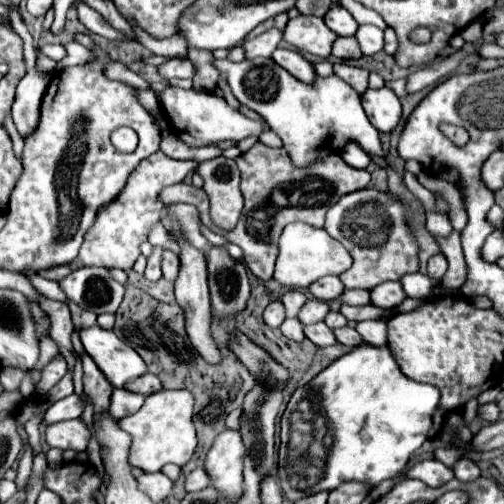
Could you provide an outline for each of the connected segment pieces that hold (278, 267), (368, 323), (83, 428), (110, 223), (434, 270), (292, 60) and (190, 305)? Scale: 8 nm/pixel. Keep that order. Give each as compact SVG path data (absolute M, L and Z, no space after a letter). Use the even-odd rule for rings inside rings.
M295 222L295 224L287 224L279 238L279 254L277 254L273 278L283 286L305 290L321 276L327 276L327 274L339 276L351 266L351 262L353 258L349 256L349 252L337 240L333 240L323 228L313 228L313 226Z
M365 320L365 322L357 322L355 330L369 344L375 344L375 346L387 344L387 322L385 320Z
M65 420L47 426L47 444L51 448L61 448L61 450L75 450L83 452L89 444L91 432L83 420Z
M155 152L149 158L145 158L135 168L135 172L129 176L123 192L111 204L107 204L103 210L99 210L93 228L85 234L85 242L83 242L81 252L75 258L75 262L67 264L67 266L53 266L49 270L43 270L41 276L49 278L49 280L59 280L59 278L71 274L71 270L77 270L83 266L105 266L105 268L131 270L133 262L141 254L139 244L147 240L149 228L161 220L161 210L165 206L163 206L163 202L157 200L157 194L161 192L161 188L169 186L169 184L183 182L183 178L189 172L197 170L197 166L199 166L199 162L195 162L195 160L173 160L173 158L165 156L163 152Z
M435 254L429 258L429 264L427 264L427 274L437 278L437 276L443 276L447 272L447 260L443 254Z
M277 48L273 52L273 60L285 68L291 76L295 76L297 80L305 82L305 84L313 84L317 74L313 70L313 66L299 54L299 52L293 52L293 50L283 50L283 48Z
M177 242L181 246L181 270L179 276L175 280L175 298L177 304L183 308L185 312L185 330L187 336L193 344L193 348L201 354L201 358L207 364L219 364L221 362L221 348L217 344L217 340L211 334L211 322L213 322L213 314L211 314L211 304L209 304L209 288L207 288L207 262L203 252L191 248L187 242Z

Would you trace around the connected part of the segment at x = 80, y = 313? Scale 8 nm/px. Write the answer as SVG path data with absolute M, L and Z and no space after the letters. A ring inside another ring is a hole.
M67 301L69 310L71 312L73 326L77 328L77 332L81 332L81 330L85 330L85 328L91 328L91 326L95 326L95 314L91 314L91 312L85 312L85 310L81 310L75 302Z

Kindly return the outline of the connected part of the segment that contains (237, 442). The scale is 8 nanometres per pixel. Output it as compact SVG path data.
M223 430L215 438L203 462L203 468L211 478L211 486L219 490L227 502L235 502L235 498L239 498L243 492L245 454L247 450L241 442L241 434L237 430Z

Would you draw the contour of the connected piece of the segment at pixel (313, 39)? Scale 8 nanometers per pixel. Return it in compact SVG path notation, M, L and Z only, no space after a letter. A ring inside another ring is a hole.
M297 16L287 22L283 40L301 52L327 58L331 54L331 44L337 40L337 34L325 26L323 18Z

